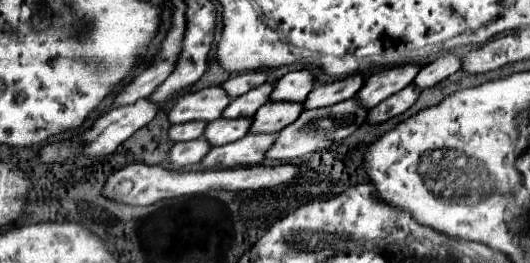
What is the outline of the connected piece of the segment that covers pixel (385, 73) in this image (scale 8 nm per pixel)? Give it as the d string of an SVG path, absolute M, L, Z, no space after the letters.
M403 64L403 66L389 66L389 68L379 70L377 74L371 74L367 78L363 90L357 92L359 102L367 108L377 106L385 98L393 96L395 92L399 92L407 84L411 84L421 68L423 66L419 66L419 64Z

